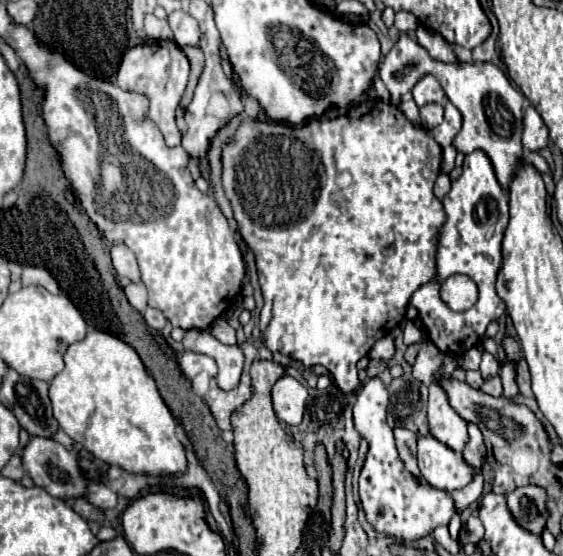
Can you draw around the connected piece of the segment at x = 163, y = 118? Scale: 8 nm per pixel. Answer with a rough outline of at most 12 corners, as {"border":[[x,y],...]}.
{"border":[[174,40],[126,50],[116,86],[150,100],[168,148],[190,64]]}

